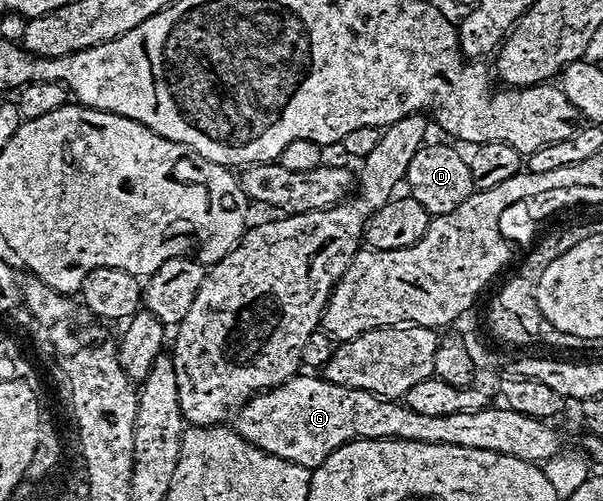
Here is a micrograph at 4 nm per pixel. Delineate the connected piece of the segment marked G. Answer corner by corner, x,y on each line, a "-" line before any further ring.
321,375
290,377
273,389
254,393
236,410
235,421
236,417
235,428
244,441
310,471
318,469
327,455
352,441
396,439
475,447
534,463
544,463
549,457
557,456
562,448
556,431
549,426
552,424
514,409
486,407
455,411
455,415
419,415
419,411
411,411
396,400
351,387
339,387

